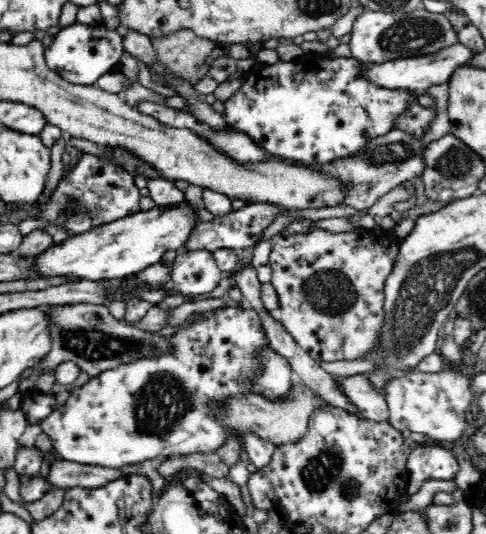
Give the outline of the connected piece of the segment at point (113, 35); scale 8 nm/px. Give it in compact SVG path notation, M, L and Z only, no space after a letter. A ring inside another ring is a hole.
M73 22L62 27L53 36L49 47L44 47L44 58L51 71L77 85L95 85L96 79L118 68L119 58L124 51L123 38L115 30L108 29L104 23L86 25Z

